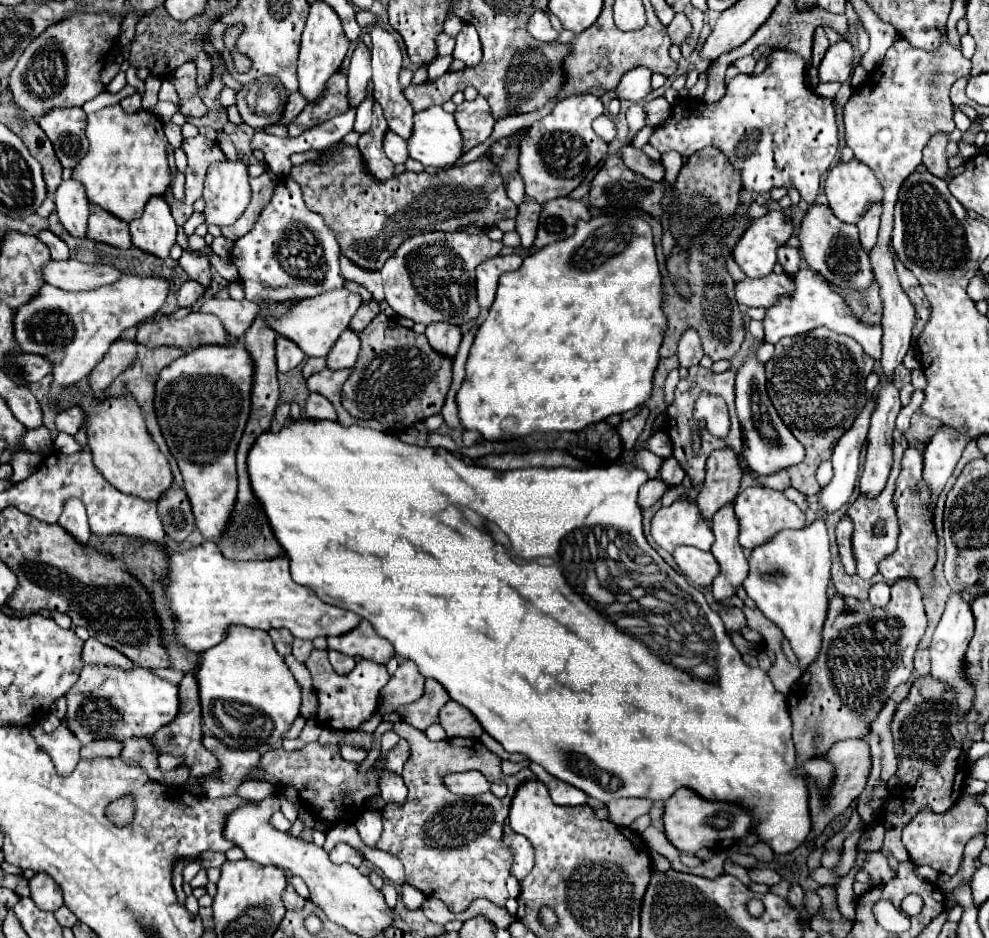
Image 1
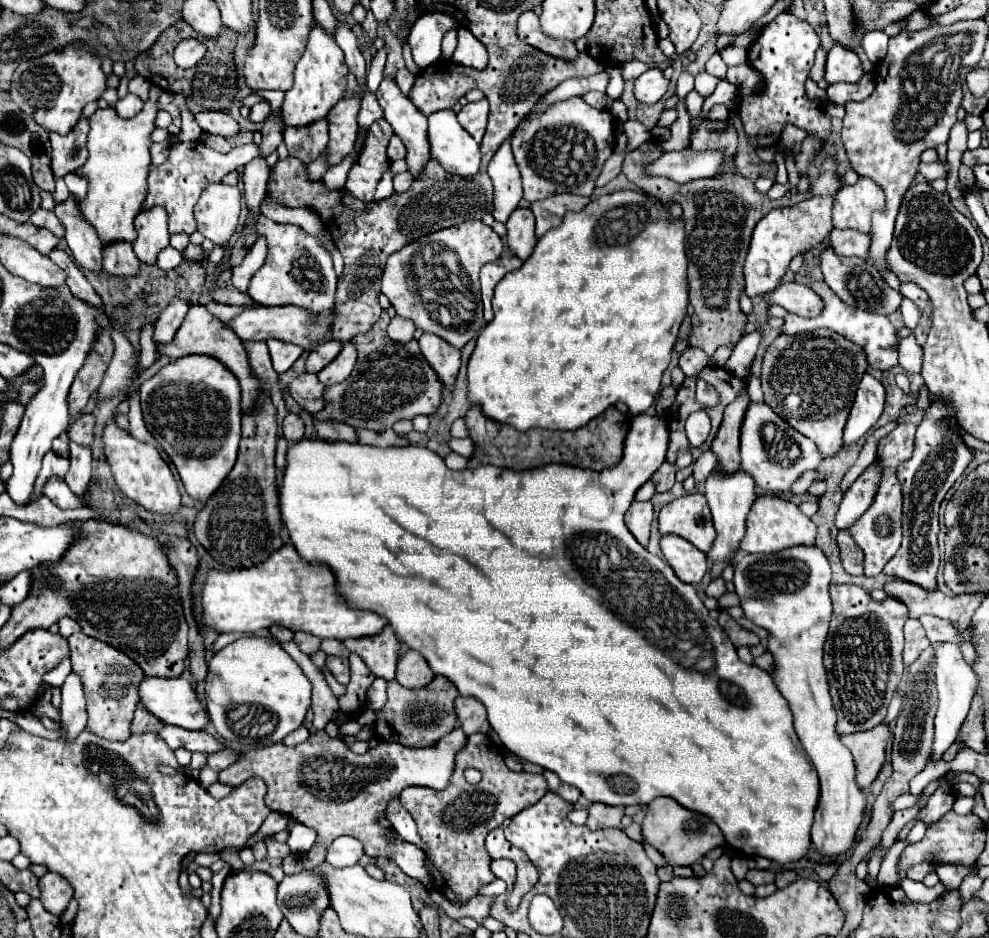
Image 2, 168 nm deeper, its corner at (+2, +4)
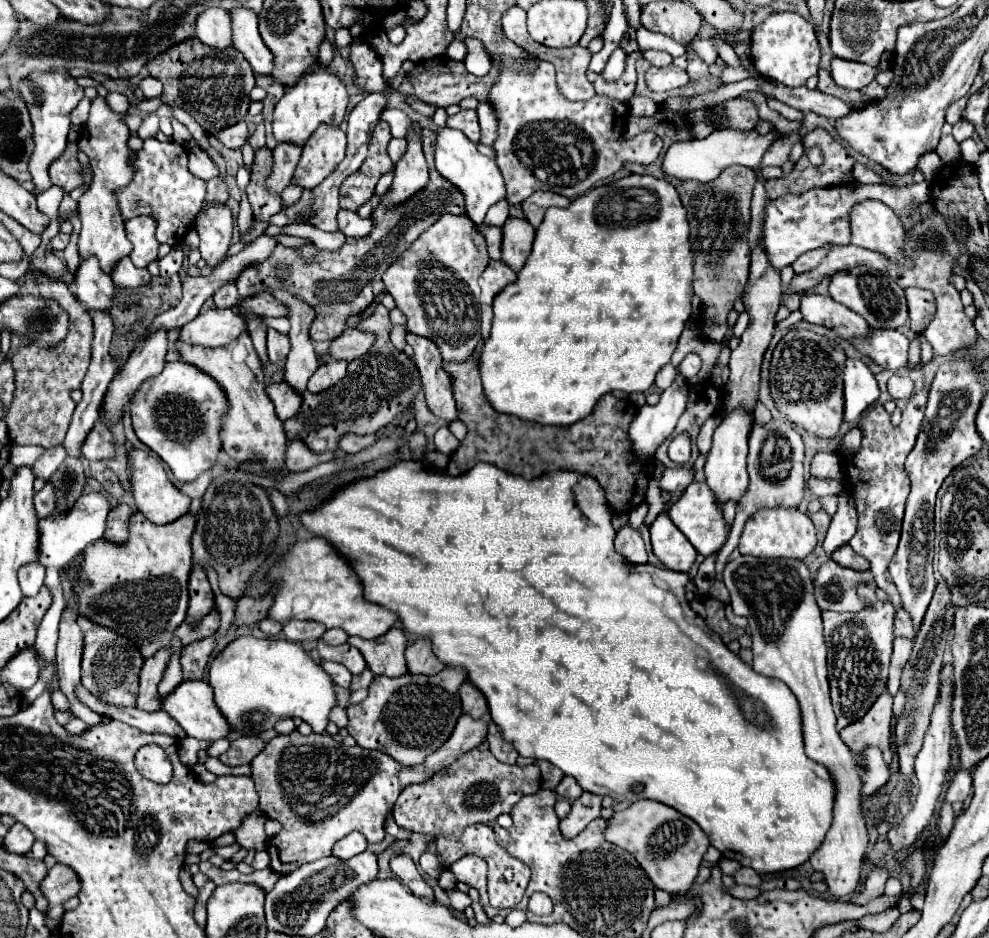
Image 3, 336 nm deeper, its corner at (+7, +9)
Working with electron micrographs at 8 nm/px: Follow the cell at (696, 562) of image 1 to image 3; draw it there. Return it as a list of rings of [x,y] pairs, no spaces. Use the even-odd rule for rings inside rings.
[[[660,514],[652,526],[650,526],[650,536],[652,536],[652,548],[656,558],[670,570],[676,572],[690,572],[690,568],[696,562],[696,548],[684,540],[684,534],[668,520],[668,516]]]

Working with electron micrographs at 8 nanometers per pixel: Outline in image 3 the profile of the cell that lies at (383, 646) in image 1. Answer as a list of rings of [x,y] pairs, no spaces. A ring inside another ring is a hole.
[[[390,628],[384,636],[372,640],[350,636],[348,644],[362,652],[368,668],[376,676],[402,676],[408,672],[404,662],[406,638],[400,628]]]

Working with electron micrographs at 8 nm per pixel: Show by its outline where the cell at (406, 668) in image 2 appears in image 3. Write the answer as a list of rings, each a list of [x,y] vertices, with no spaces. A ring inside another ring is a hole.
[[[418,638],[414,644],[410,644],[404,652],[406,656],[406,666],[410,674],[436,674],[444,668],[436,656],[432,656],[430,650],[430,640]]]

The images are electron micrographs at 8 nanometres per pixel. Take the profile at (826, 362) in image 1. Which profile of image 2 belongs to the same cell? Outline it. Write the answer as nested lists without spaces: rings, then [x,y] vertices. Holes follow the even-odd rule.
[[[831,329],[779,335],[763,359],[765,403],[791,427],[813,439],[817,447],[843,447],[841,437],[853,405],[853,391],[857,391],[865,369],[865,353]]]

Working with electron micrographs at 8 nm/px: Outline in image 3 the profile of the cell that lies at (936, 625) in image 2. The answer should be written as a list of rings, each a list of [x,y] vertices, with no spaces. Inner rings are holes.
[[[904,610],[896,612],[894,634],[896,636],[906,636],[906,638],[914,638],[916,636],[916,628],[914,628],[914,622],[912,622],[912,618],[910,618],[908,612],[904,612]]]

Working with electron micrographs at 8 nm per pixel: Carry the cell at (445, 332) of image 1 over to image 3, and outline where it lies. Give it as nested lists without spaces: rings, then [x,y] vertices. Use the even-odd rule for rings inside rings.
[[[406,334],[406,342],[414,348],[414,362],[422,376],[428,408],[442,420],[456,420],[456,400],[452,390],[452,376],[442,366],[438,346],[422,336]]]

